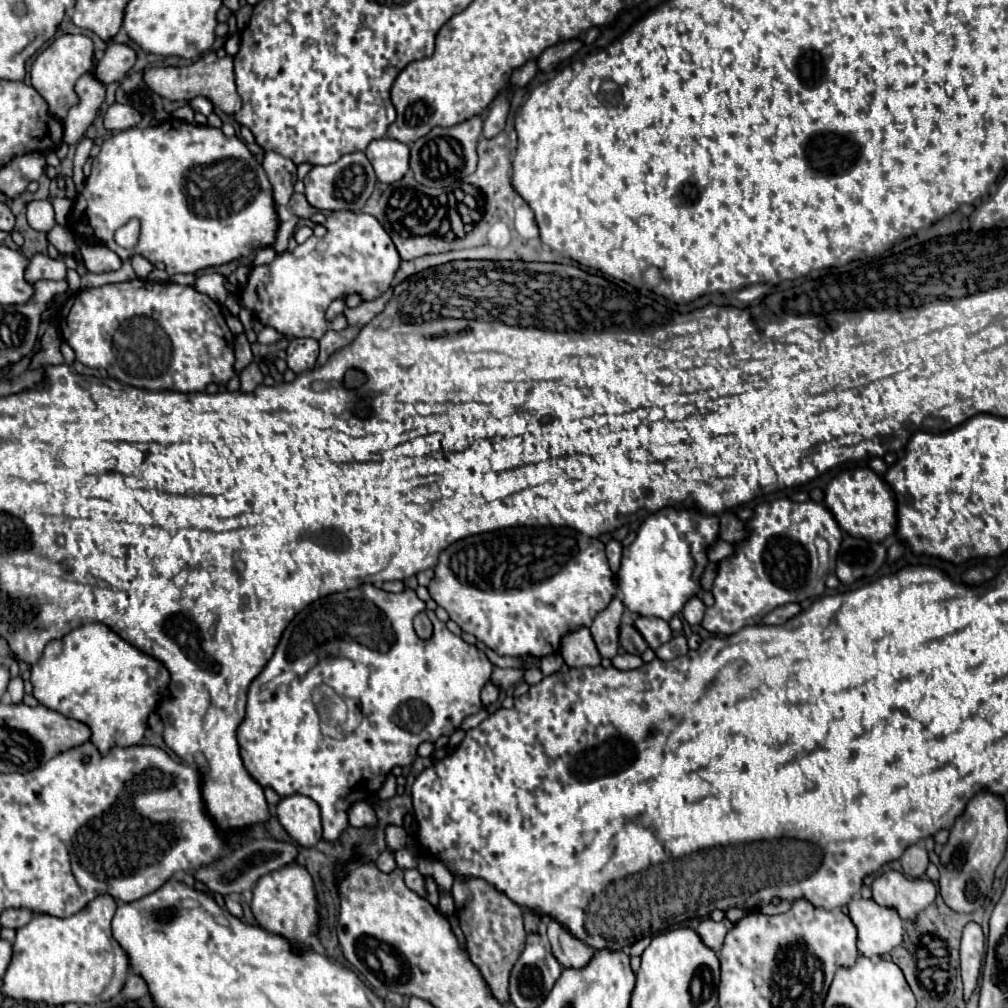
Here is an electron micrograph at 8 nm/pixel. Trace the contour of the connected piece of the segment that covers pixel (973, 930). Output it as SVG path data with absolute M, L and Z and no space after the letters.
M971 921L963 927L963 937L961 937L961 977L963 977L967 1001L973 989L977 987L977 979L979 979L981 965L983 965L983 955L985 955L983 929L981 925Z

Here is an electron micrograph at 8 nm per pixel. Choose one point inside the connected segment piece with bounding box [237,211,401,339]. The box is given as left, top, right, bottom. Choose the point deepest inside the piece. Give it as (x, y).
(292, 293)

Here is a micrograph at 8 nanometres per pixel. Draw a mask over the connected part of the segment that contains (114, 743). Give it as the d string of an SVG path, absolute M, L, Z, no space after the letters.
M91 623L47 645L43 657L31 667L35 699L51 711L77 719L91 727L93 745L99 753L111 747L137 745L147 729L147 715L165 697L167 669L123 641L107 625Z

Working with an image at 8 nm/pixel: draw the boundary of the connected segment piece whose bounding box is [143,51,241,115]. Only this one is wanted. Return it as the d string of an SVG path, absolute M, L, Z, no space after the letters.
M215 51L205 53L199 61L187 67L153 67L143 73L143 81L149 89L159 93L171 101L191 101L195 97L207 97L215 107L223 113L235 115L241 109L241 97L235 89L235 75L233 75L233 57L217 57Z

